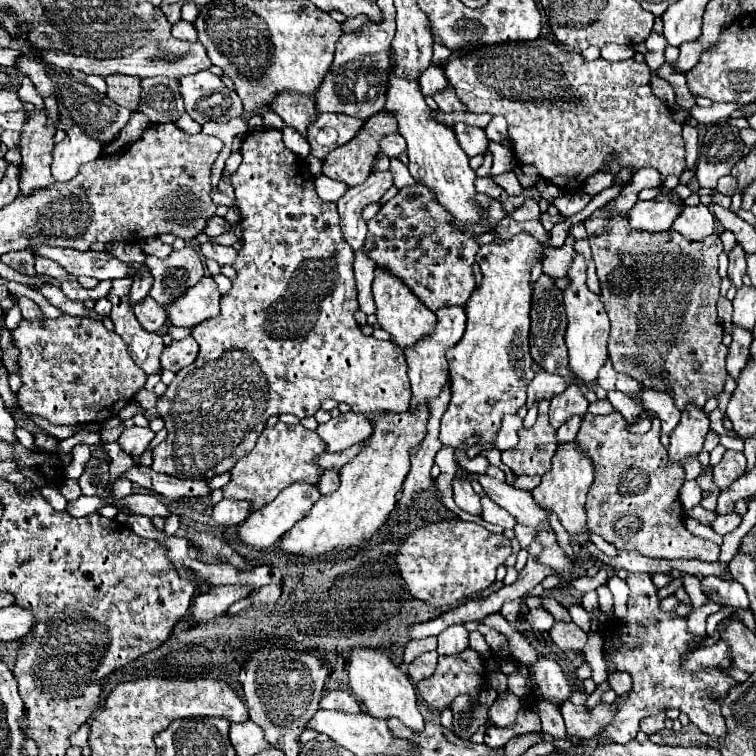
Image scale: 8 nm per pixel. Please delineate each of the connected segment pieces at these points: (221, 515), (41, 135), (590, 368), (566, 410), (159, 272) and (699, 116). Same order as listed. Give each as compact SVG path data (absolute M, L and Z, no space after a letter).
M221 500L213 508L213 520L223 526L239 526L249 516L249 502L245 500Z
M25 102L25 112L29 120L21 130L21 180L19 194L27 196L35 190L51 186L55 180L51 176L51 152L55 126L47 128L45 110L35 110L33 104Z
M577 254L567 272L571 284L565 288L565 310L569 320L565 332L565 344L569 348L569 368L579 378L581 384L589 384L597 378L599 370L607 362L607 342L609 342L609 318L603 310L603 304L599 302L599 296L589 292L585 284L585 270L587 262L583 260L581 254Z
M571 382L563 390L563 394L557 394L551 398L551 408L549 408L549 420L553 428L559 428L567 418L571 416L583 416L589 408L589 400L585 398L583 390Z
M189 246L173 250L163 260L146 255L145 264L155 278L149 296L161 306L169 306L177 296L185 294L189 286L195 286L205 276L201 256Z
M723 102L721 108L719 106L711 106L711 108L703 108L703 106L695 106L693 108L693 118L701 124L715 124L723 118L727 118L733 110L739 110L739 104L731 104L731 102Z

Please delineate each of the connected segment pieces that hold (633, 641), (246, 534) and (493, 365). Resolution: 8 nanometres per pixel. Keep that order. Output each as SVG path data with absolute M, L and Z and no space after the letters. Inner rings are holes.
M629 574L627 584L631 588L627 606L629 612L619 626L617 634L617 652L611 656L611 662L617 670L625 670L633 678L633 688L629 698L619 706L615 720L599 732L599 736L607 736L613 742L629 742L639 732L639 722L645 716L659 714L665 708L677 708L689 714L689 720L699 726L701 732L709 736L725 736L725 720L719 712L719 704L713 704L715 698L725 696L731 686L737 686L731 676L719 672L717 668L703 668L697 672L683 672L679 668L679 658L691 650L687 648L689 640L699 640L697 636L687 634L687 622L683 618L675 618L669 612L659 610L657 588L651 582L649 574ZM639 624L647 626L641 628Z
M295 482L291 486L287 486L271 504L263 506L261 510L253 512L237 530L237 536L243 544L255 548L255 550L263 550L263 548L269 548L273 546L287 530L291 530L295 526L297 520L301 520L307 510L321 498L317 486L311 486L311 484L305 484L305 482Z
M517 234L513 240L503 244L485 244L477 252L477 262L483 272L481 286L471 294L467 302L467 330L459 344L449 350L449 374L451 374L451 402L441 418L439 440L443 446L457 450L467 450L469 438L479 438L477 444L493 444L501 428L505 414L517 414L525 404L527 382L535 376L533 360L529 356L529 308L531 308L531 268L535 262L543 260L543 244L531 234Z

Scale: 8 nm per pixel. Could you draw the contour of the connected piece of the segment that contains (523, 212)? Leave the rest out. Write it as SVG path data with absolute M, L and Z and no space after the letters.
M525 200L523 206L513 210L509 216L515 220L537 220L541 216L541 210L537 206L537 200Z

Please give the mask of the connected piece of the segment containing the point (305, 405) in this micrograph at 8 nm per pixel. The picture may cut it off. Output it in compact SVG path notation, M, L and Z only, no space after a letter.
M263 128L263 130L253 130L245 136L243 146L241 146L241 156L243 162L237 168L237 172L231 176L231 186L235 188L237 204L241 210L241 228L243 228L243 248L239 250L239 256L233 264L237 270L237 278L233 280L233 288L221 298L221 314L217 318L211 318L207 322L201 322L199 326L193 328L191 336L199 342L199 354L195 362L175 374L175 380L167 386L167 392L157 398L157 412L165 420L167 428L167 438L153 448L153 466L157 472L171 474L177 478L193 478L193 480L211 480L215 474L229 472L239 458L243 458L251 448L255 448L255 442L259 434L265 428L265 422L269 416L279 416L279 414L295 414L297 418L311 416L319 410L321 402L325 398L333 398L337 402L349 404L351 410L355 412L407 412L409 400L411 400L411 384L407 378L407 360L401 348L397 348L391 342L385 340L375 340L371 336L361 334L353 314L359 310L357 302L357 288L355 288L355 276L353 276L353 250L347 246L341 226L339 226L339 212L335 202L323 202L315 194L313 186L313 176L309 174L307 166L305 172L299 168L299 158L283 144L283 134L281 130L273 128Z

